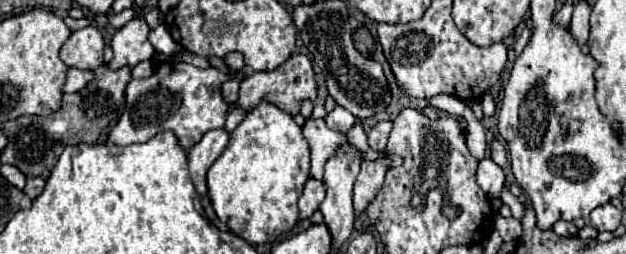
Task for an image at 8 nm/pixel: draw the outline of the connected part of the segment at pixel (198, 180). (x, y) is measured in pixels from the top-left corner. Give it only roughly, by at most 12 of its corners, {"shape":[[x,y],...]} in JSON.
{"shape":[[213,129],[187,151],[189,175],[201,197],[205,173],[225,151],[229,133]]}

